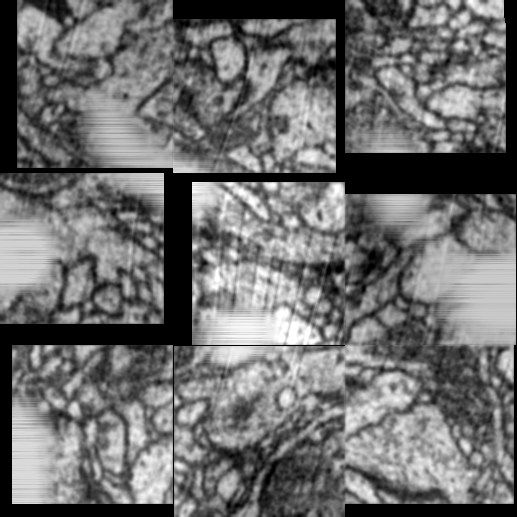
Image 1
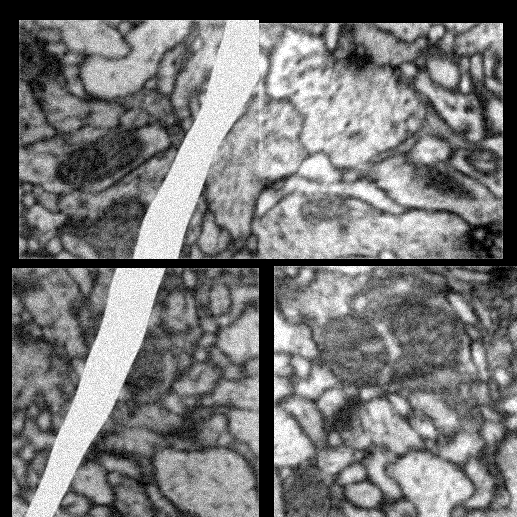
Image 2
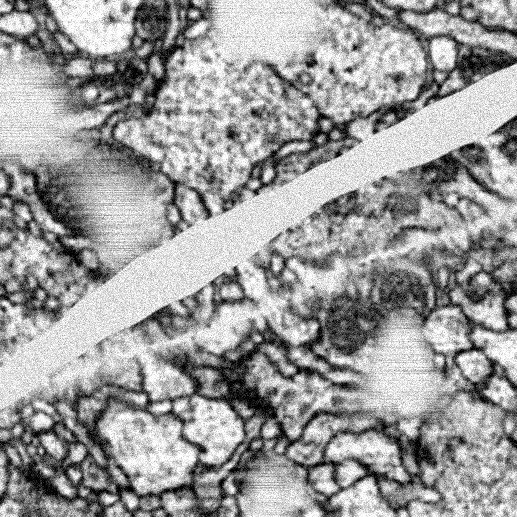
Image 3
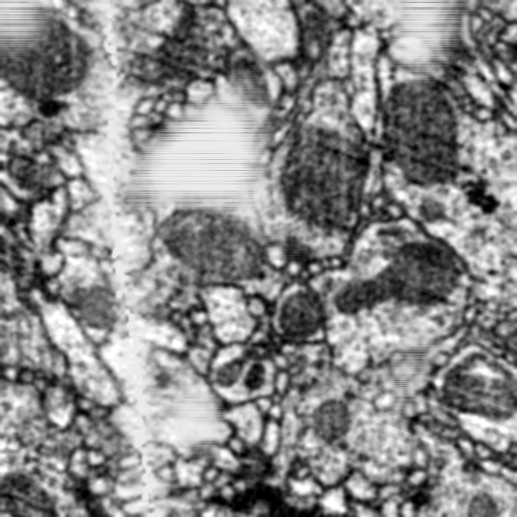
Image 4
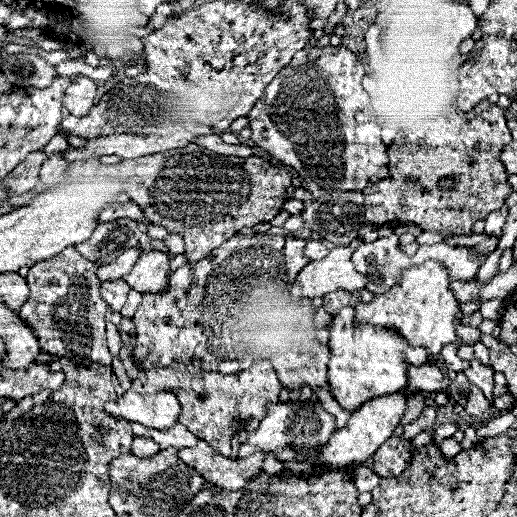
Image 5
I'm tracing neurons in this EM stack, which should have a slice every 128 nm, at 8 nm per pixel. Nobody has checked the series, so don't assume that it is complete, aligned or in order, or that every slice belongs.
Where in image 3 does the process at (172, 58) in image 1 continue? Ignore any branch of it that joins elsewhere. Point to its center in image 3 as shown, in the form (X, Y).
(74, 66)

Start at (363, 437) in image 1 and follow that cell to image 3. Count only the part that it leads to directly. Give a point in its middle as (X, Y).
(223, 109)

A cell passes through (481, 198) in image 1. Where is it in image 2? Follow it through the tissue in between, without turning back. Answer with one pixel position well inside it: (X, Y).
(203, 375)

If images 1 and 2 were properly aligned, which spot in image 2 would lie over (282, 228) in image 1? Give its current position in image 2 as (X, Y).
(258, 246)

